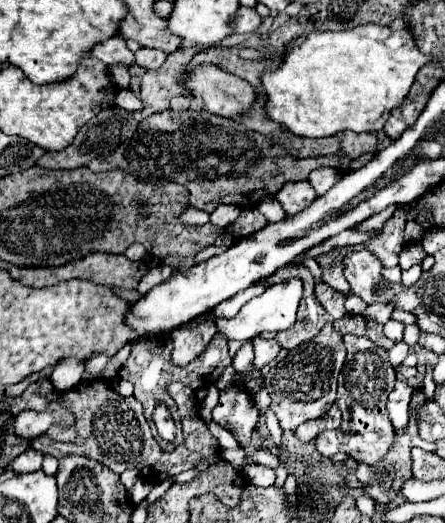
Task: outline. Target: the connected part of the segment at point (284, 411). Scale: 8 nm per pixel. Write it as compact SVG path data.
M326 324L310 342L302 342L302 346L288 352L284 360L272 364L270 372L266 374L266 388L272 398L270 408L276 414L282 430L294 430L302 422L318 418L328 410L328 406L334 404L336 382L344 360L346 350L342 336L332 324Z

